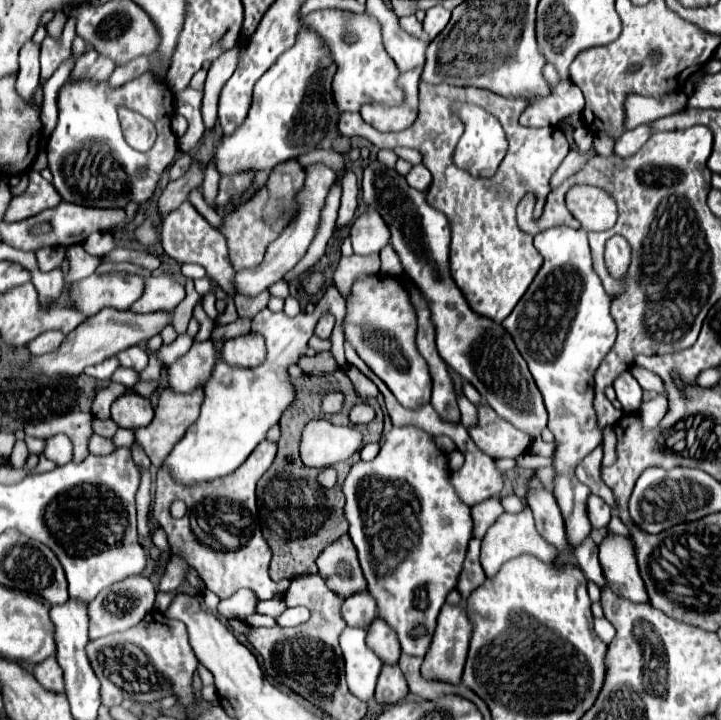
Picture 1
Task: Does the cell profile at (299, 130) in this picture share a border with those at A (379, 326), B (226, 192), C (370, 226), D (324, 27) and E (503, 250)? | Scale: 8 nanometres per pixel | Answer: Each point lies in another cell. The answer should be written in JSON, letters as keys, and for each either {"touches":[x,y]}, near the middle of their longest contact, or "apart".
{"A":"apart","B":{"touches":[239,172]},"C":"apart","D":{"touches":[333,61]},"E":{"touches":[337,124]}}

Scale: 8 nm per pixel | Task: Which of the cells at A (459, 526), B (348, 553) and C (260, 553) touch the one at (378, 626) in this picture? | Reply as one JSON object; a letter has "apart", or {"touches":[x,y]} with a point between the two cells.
{"A":{"touches":[394,630]},"B":"apart","C":"apart"}

